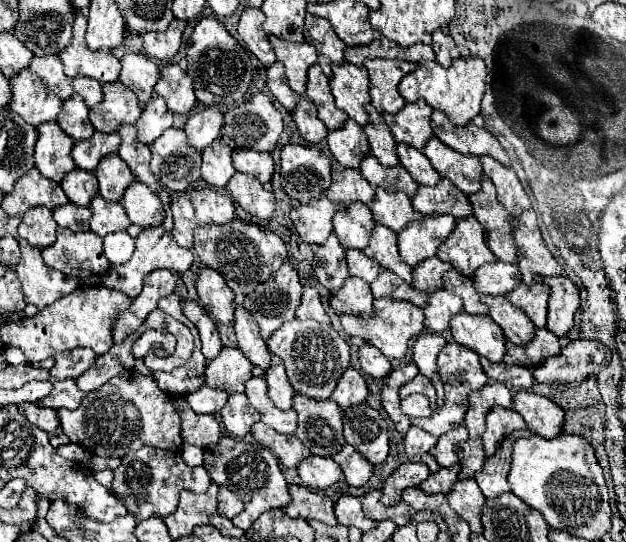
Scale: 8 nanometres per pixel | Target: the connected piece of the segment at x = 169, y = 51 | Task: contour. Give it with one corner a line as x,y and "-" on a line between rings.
174,19
166,31
162,33
144,33
144,49
154,59
172,59
178,53
178,47
182,43
182,31
186,23
180,19

